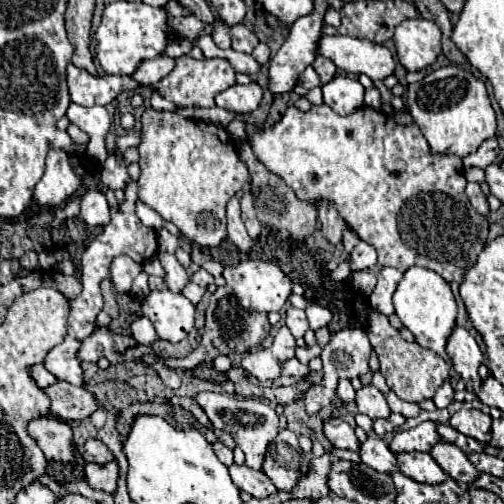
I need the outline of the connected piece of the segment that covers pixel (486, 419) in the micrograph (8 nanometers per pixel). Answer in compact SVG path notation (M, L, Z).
M461 409L451 417L449 425L453 429L457 429L459 433L477 439L479 443L489 443L491 441L492 421L490 413L481 413L477 409Z

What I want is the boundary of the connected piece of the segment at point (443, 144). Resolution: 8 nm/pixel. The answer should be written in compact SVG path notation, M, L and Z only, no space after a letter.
M447 65L429 71L419 83L407 85L407 111L419 125L433 153L451 153L465 157L479 149L485 139L495 137L497 117L485 87L485 81L459 65Z

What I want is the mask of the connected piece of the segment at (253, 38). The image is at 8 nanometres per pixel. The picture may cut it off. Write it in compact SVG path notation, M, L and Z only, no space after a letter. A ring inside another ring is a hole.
M237 23L237 25L229 27L229 33L231 33L231 41L233 41L231 47L235 51L251 53L257 47L257 43L260 43L257 35L251 29L247 29L243 23Z

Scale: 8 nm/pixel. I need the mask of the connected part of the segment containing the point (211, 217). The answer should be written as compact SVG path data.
M145 109L141 123L139 199L165 221L175 223L183 237L203 247L217 247L227 239L225 205L229 197L249 183L249 171L239 161L233 137L221 125L185 119L177 113L159 113L155 109Z

